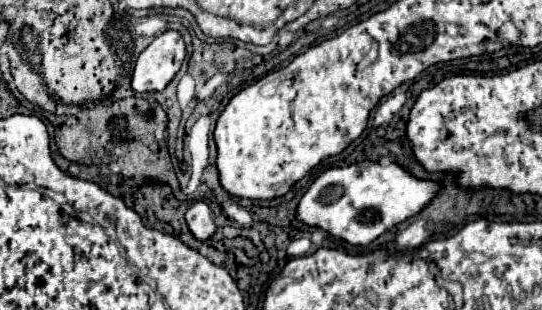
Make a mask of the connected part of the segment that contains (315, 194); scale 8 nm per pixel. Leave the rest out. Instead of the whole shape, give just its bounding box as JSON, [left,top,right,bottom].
[297,161,441,245]

